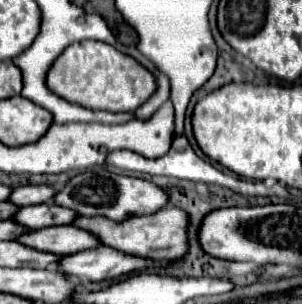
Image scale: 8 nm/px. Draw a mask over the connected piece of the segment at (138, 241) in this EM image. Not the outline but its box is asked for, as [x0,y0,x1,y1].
[75,206,189,258]

